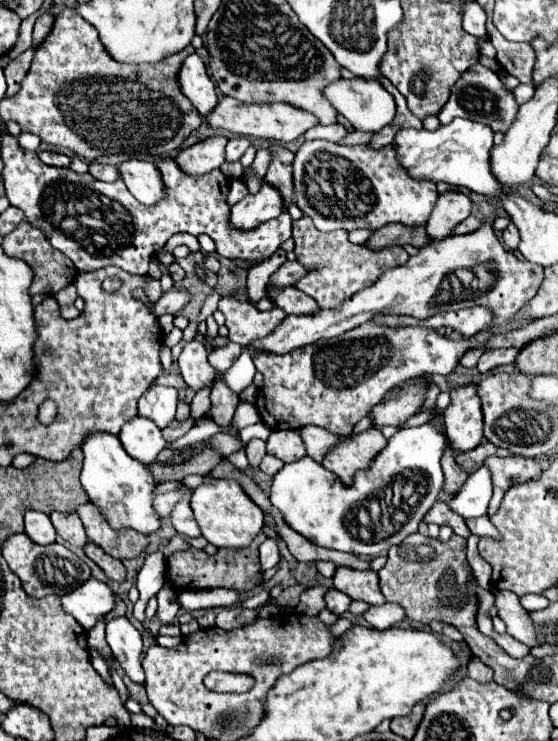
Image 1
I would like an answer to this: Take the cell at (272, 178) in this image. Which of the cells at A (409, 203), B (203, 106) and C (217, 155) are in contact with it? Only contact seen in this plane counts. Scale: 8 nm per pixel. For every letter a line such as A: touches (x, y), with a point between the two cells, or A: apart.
A: touches (292, 178)
B: apart
C: apart

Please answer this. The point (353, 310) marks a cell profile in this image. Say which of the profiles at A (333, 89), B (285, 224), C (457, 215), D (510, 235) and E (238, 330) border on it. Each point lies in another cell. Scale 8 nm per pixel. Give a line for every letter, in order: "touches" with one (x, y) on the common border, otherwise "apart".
A: apart
B: apart
C: touches (442, 238)
D: touches (508, 248)
E: touches (271, 331)

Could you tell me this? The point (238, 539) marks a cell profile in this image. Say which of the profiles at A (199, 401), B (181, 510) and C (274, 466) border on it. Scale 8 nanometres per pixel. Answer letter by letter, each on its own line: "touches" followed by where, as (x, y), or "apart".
A: apart
B: touches (193, 514)
C: apart

